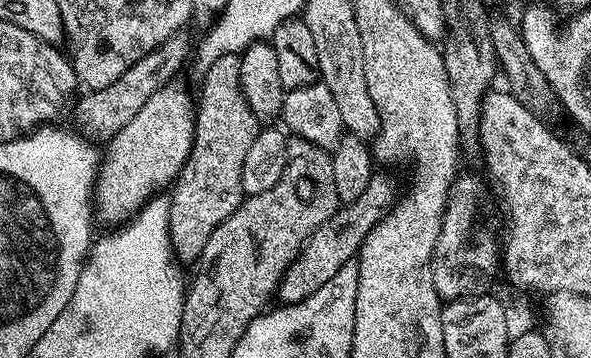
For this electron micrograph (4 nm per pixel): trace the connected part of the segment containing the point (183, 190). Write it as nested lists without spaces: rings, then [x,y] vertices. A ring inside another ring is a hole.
[[[239,54],[221,55],[203,76],[203,98],[198,98],[192,149],[178,177],[169,189],[169,235],[171,251],[180,262],[198,261],[209,235],[245,199],[241,187],[241,163],[249,143],[259,134],[261,122],[243,98]]]

